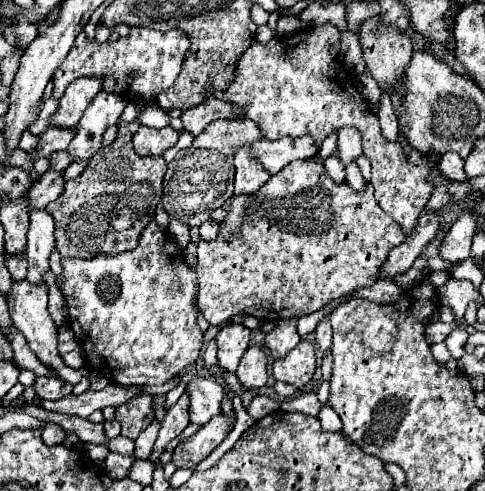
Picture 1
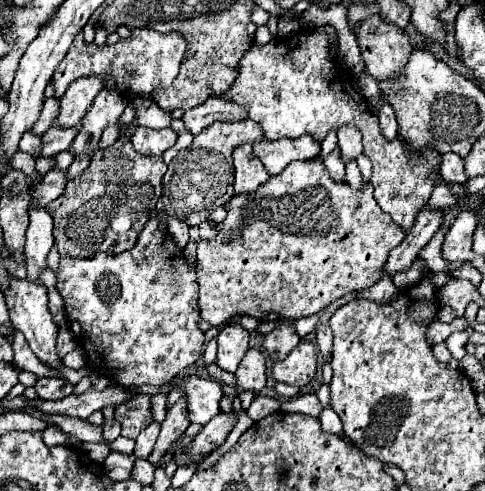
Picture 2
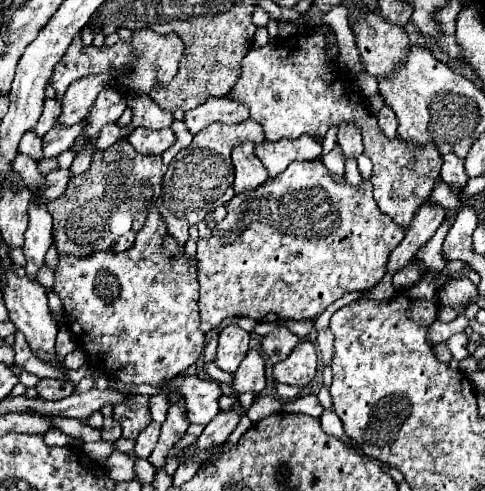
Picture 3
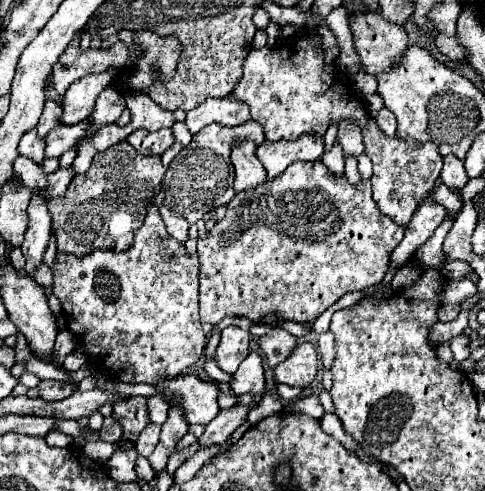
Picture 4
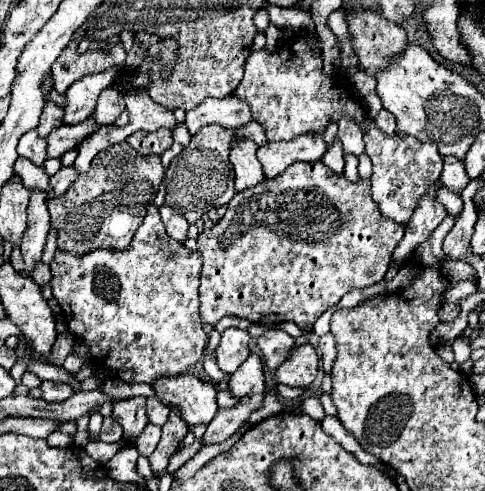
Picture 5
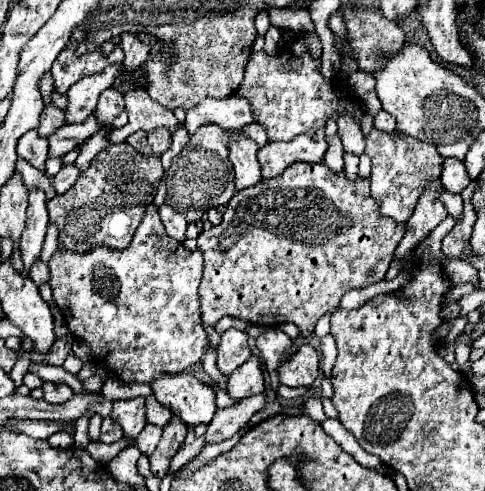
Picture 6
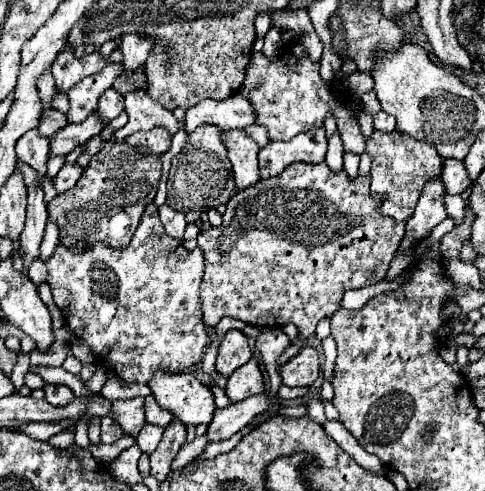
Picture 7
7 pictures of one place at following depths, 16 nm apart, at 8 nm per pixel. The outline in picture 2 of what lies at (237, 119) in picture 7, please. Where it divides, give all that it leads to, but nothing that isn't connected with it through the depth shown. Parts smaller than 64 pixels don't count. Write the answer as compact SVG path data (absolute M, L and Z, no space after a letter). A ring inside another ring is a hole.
M208 98L204 104L184 112L182 122L186 124L186 130L192 132L194 136L210 126L212 122L220 120L220 122L240 122L248 118L248 110L232 100L224 100L224 98Z

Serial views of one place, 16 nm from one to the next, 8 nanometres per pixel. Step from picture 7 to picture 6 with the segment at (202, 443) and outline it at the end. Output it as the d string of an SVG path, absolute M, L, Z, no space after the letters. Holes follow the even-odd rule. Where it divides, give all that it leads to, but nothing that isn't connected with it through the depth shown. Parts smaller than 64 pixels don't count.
M204 436L196 438L192 444L184 445L172 458L169 472L174 473L191 461L206 446L204 444Z

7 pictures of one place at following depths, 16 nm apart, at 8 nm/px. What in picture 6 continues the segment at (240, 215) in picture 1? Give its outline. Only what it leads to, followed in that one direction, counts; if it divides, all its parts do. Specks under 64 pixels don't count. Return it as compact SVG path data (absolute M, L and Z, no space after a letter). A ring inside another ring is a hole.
M296 162L290 164L280 176L262 180L260 184L240 190L232 196L232 200L226 204L226 212L222 216L222 224L214 226L210 230L204 230L198 236L198 248L204 254L204 276L202 276L202 284L200 284L200 302L202 302L202 322L206 326L216 326L220 318L224 316L232 316L232 318L240 318L246 320L250 324L256 326L280 326L286 322L294 322L300 328L300 336L306 338L310 334L314 334L314 326L316 322L324 316L324 314L332 314L340 300L342 294L352 290L352 288L364 288L368 284L380 282L384 280L388 266L392 262L394 250L398 248L400 240L404 236L404 224L396 224L394 220L388 220L386 216L378 214L378 206L370 194L370 178L358 178L356 182L348 180L344 172L334 174L326 164L304 164L304 162Z

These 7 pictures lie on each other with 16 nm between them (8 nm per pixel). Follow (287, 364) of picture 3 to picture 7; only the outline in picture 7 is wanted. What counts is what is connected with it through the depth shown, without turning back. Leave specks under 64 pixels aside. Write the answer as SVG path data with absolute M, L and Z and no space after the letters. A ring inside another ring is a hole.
M304 346L296 358L292 358L290 362L286 362L280 368L280 374L282 374L282 382L286 386L310 386L310 384L314 384L314 380L320 374L318 352L310 346Z

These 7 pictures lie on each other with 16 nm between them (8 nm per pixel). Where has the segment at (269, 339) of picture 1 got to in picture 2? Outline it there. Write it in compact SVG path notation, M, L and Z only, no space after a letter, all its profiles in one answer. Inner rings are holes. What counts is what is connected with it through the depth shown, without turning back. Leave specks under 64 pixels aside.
M280 322L270 334L264 336L262 348L268 354L270 362L276 362L276 360L284 360L284 356L288 356L288 352L292 352L292 348L298 342L300 336L286 322Z

